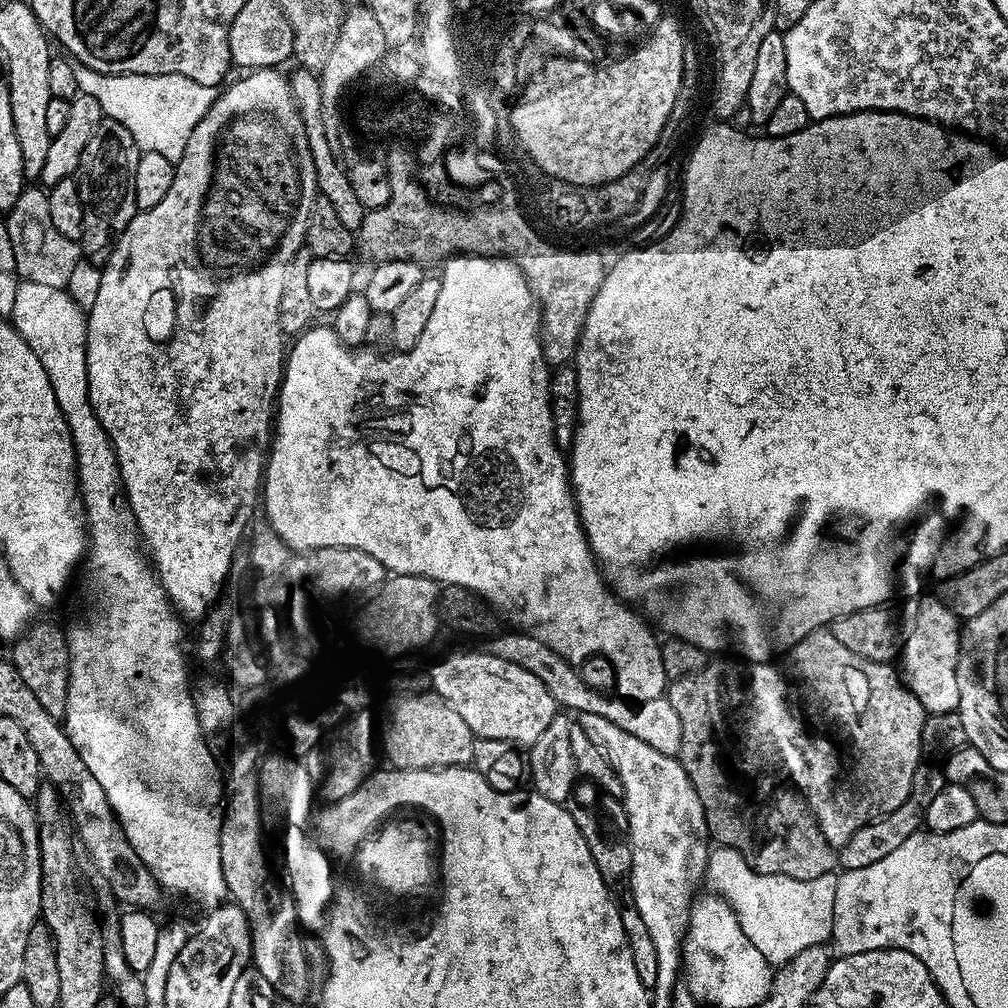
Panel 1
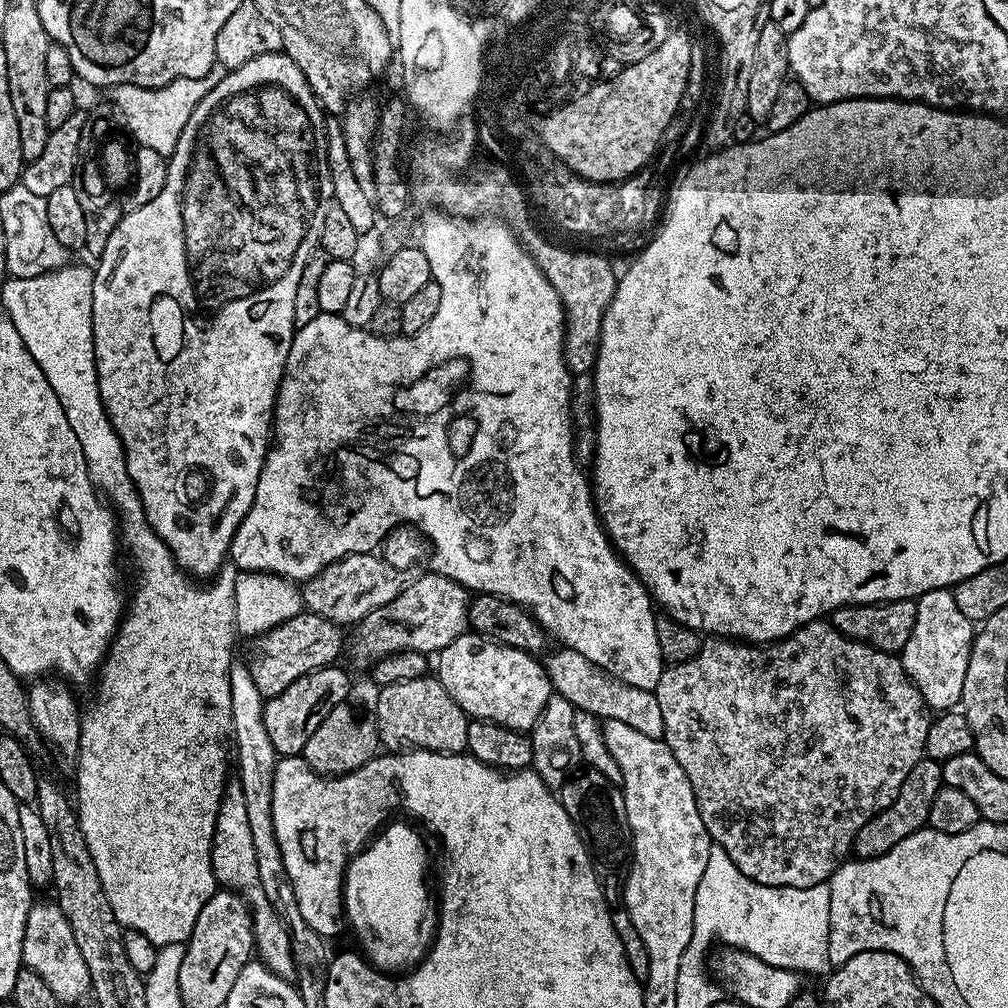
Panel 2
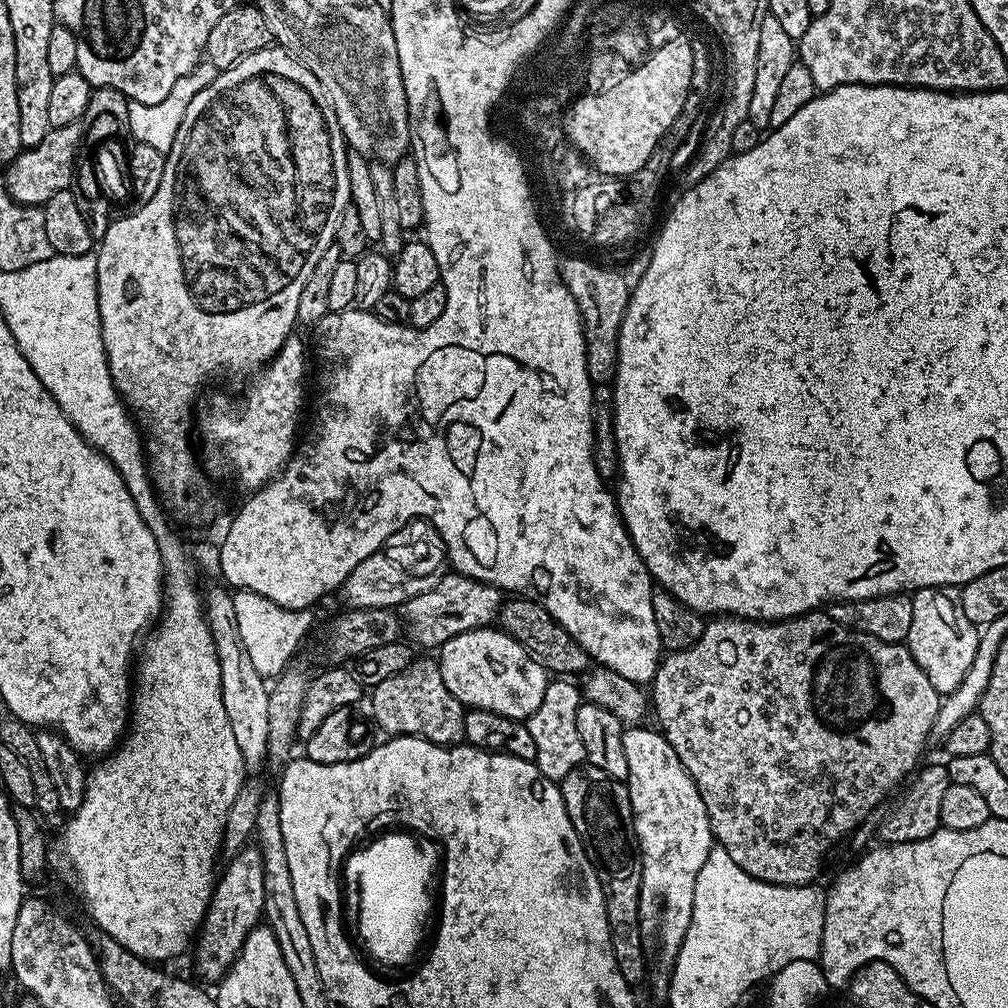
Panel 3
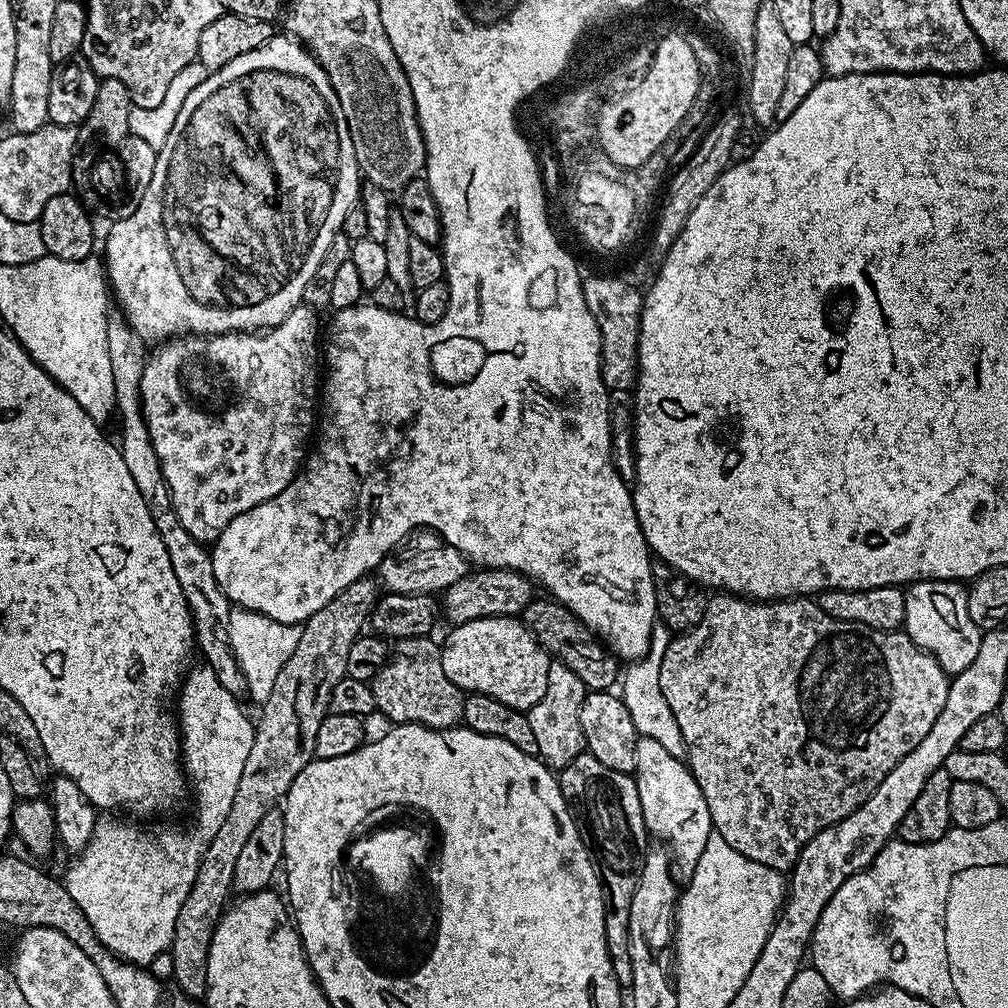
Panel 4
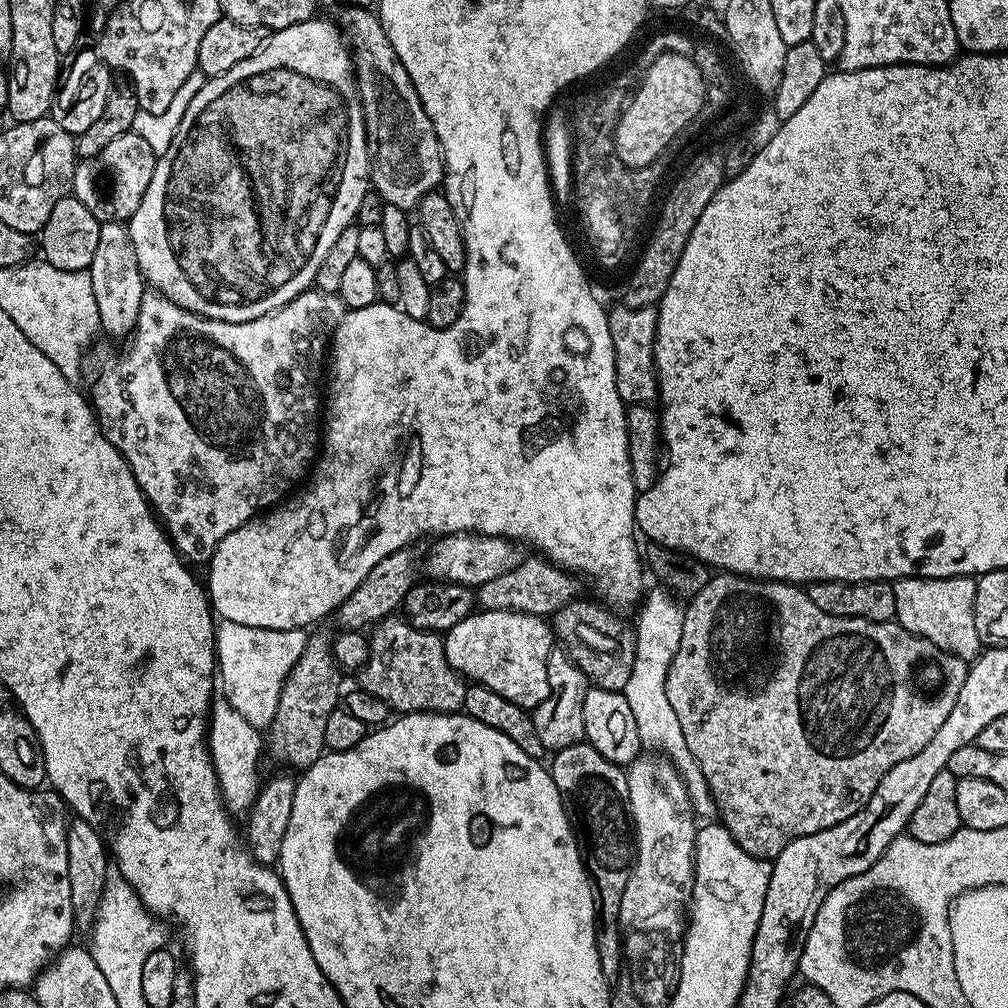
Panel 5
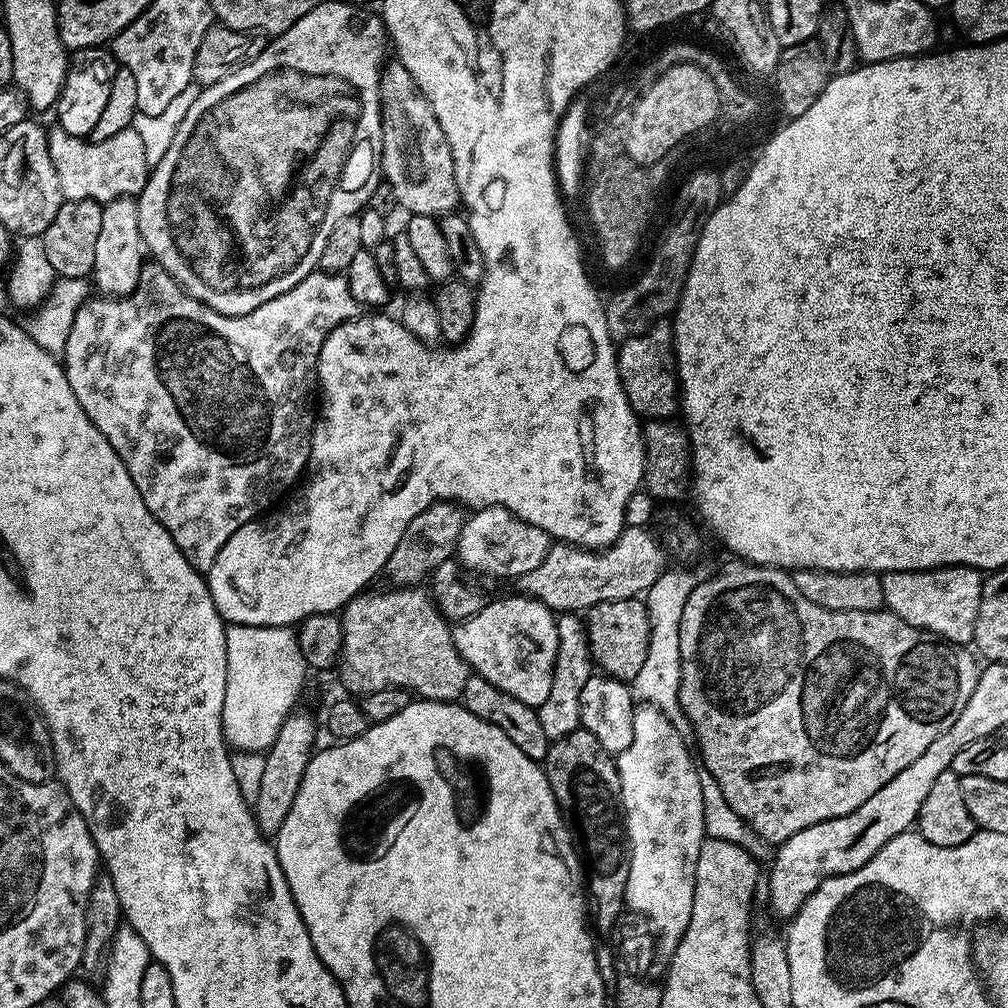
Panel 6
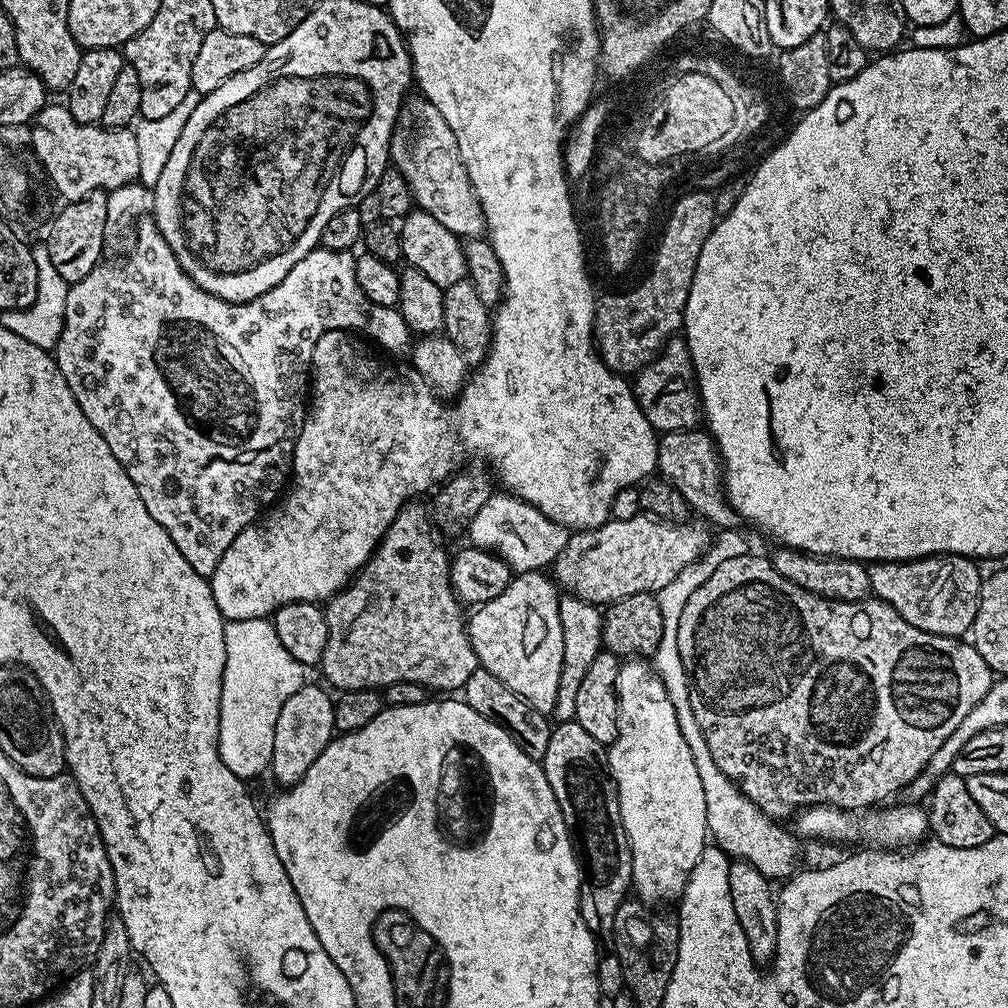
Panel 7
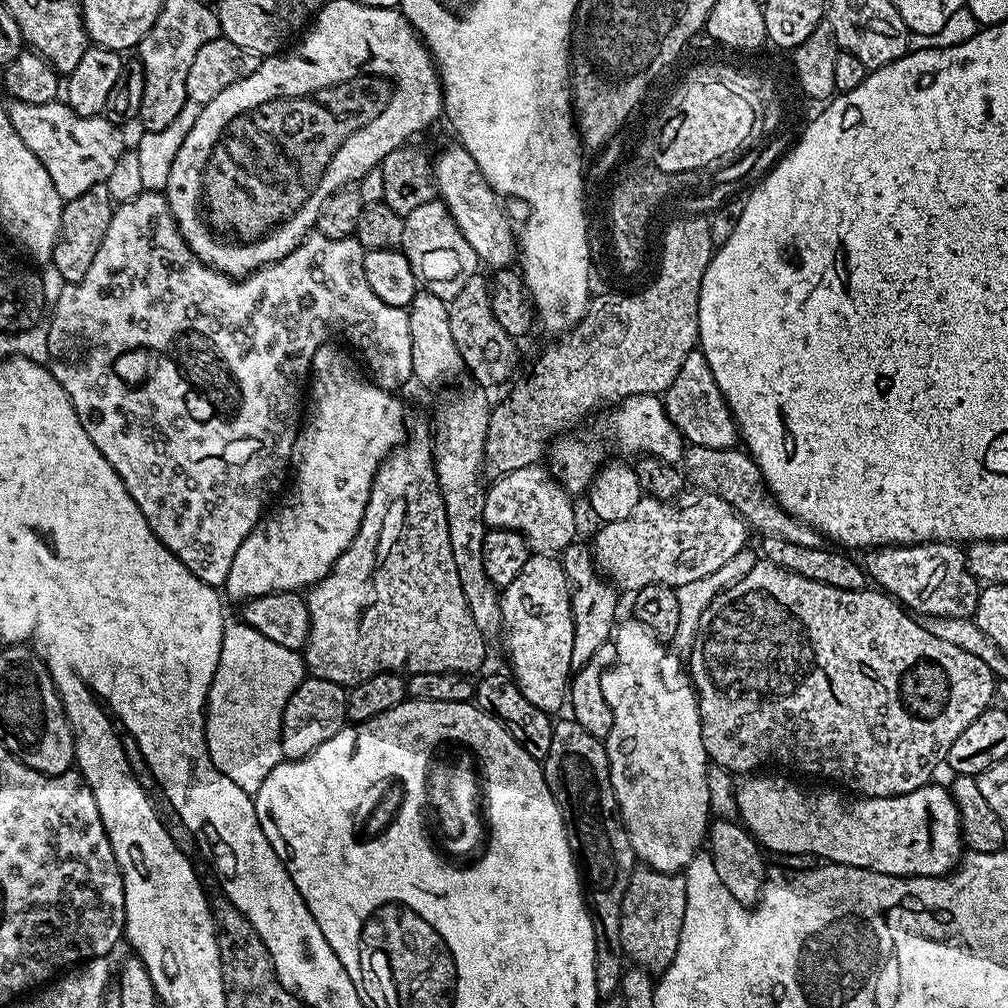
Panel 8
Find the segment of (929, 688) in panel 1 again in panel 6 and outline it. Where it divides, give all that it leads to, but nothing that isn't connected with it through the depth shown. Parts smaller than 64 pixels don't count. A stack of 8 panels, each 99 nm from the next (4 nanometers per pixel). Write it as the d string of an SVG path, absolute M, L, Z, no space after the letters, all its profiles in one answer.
M955 564L953 568L931 568L925 572L885 572L880 576L880 581L887 611L895 616L901 616L903 620L910 622L910 626L932 632L951 644L968 646L973 643L976 634L976 615L985 581L985 577L977 569Z

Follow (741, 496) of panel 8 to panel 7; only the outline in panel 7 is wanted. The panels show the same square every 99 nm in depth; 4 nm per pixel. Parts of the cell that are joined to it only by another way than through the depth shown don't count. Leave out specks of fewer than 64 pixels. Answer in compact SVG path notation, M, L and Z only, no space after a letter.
M685 430L682 432L666 432L659 437L658 462L659 475L686 498L689 509L696 512L709 525L717 524L717 529L732 530L737 527L738 513L728 505L724 495L722 479L722 461L716 441L704 430Z

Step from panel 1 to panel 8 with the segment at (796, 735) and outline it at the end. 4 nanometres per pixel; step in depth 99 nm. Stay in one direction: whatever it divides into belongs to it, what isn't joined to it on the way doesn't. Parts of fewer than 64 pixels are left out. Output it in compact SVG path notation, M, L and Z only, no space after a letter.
M761 559L754 570L742 578L742 582L734 582L727 590L720 592L710 606L706 606L706 614L702 614L686 664L700 703L702 742L706 746L709 761L715 767L731 774L752 774L763 769L760 768L763 764L777 760L780 764L793 764L804 772L821 772L832 780L845 780L848 783L847 791L860 796L910 794L933 779L932 771L947 761L954 738L958 738L958 734L962 734L962 730L966 730L966 726L970 726L970 722L974 722L974 718L978 718L978 714L982 714L993 703L997 677L993 676L990 666L986 666L982 658L966 654L966 650L958 650L958 646L942 642L942 638L934 638L934 634L930 634L930 630L926 630L915 615L905 611L887 592L868 591L864 588L838 590Z

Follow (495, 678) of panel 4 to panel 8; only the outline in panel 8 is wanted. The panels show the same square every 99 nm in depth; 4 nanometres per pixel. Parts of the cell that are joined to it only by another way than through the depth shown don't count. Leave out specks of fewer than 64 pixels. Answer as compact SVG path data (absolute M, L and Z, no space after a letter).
M552 554L529 555L518 578L503 589L500 598L502 610L502 641L512 659L511 675L516 685L538 706L538 710L556 714L570 700L570 685L574 669L570 654L574 654L574 618L570 614L570 590L564 567Z

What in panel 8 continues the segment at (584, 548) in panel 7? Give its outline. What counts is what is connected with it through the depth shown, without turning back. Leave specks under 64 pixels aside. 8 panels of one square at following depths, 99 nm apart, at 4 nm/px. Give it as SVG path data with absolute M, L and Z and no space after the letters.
M696 486L693 492L691 490L685 490L675 500L655 500L653 496L641 495L637 499L636 505L634 506L634 514L630 514L630 518L622 518L622 522L601 523L599 527L600 529L597 530L596 537L590 540L593 561L601 573L607 574L610 577L611 583L617 589L623 590L625 588L629 594L635 594L641 588L645 588L651 584L665 584L666 586L677 589L686 586L686 582L694 582L698 578L706 578L706 574L714 574L714 570L718 570L718 566L722 566L725 562L730 562L730 558L734 558L734 554L738 554L744 549L749 543L748 536L750 537L750 529L744 523L742 517L715 490L709 490L703 486Z

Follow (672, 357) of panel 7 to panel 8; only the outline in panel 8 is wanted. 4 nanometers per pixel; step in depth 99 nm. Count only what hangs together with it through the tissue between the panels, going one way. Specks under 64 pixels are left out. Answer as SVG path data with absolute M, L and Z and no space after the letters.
M699 350L686 354L686 362L682 362L678 378L670 382L670 386L662 393L662 399L669 418L675 422L676 428L689 445L718 450L734 448L741 443L740 430L732 419L732 411L718 390L718 382L714 382L714 374L710 374L706 358Z

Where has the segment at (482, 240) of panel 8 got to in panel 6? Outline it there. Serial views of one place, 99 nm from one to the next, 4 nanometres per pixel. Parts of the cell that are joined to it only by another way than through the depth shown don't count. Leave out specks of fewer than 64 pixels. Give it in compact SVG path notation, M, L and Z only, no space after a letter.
M388 62L384 65L384 71L380 73L380 117L382 118L382 154L380 155L380 170L383 176L383 179L392 187L394 190L394 198L396 199L397 205L402 209L405 208L405 213L414 215L414 216L435 216L437 218L444 215L445 212L455 212L457 211L458 205L461 203L460 191L456 185L456 179L454 178L454 158L452 157L452 151L450 150L450 142L446 142L446 134L442 134L442 126L438 126L438 118L434 118L434 110L430 106L430 102L426 102L424 97L424 92L418 90L418 82L414 82L414 78L410 78L410 70L406 70L406 66L402 66L399 62Z

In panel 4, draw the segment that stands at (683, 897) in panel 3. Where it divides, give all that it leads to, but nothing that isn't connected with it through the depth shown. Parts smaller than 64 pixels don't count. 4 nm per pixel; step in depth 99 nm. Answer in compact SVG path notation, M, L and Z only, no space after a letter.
M642 736L636 742L634 779L638 786L638 802L642 802L644 825L655 839L656 836L660 839L657 841L666 845L675 871L684 878L692 876L698 858L702 858L702 850L706 850L714 836L710 810L698 782L692 777L692 769L681 757L670 754L670 750L654 742L654 738Z

